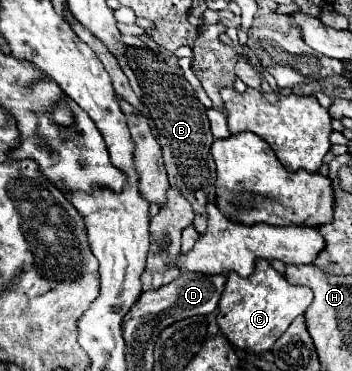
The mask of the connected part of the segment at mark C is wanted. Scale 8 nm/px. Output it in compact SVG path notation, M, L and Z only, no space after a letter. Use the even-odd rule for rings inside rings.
M257 260L251 276L241 278L235 272L227 274L227 282L219 300L217 324L223 336L241 350L251 350L261 354L271 350L275 340L289 328L289 324L305 314L307 306L313 300L313 292L309 286L295 286L285 280L267 260Z

